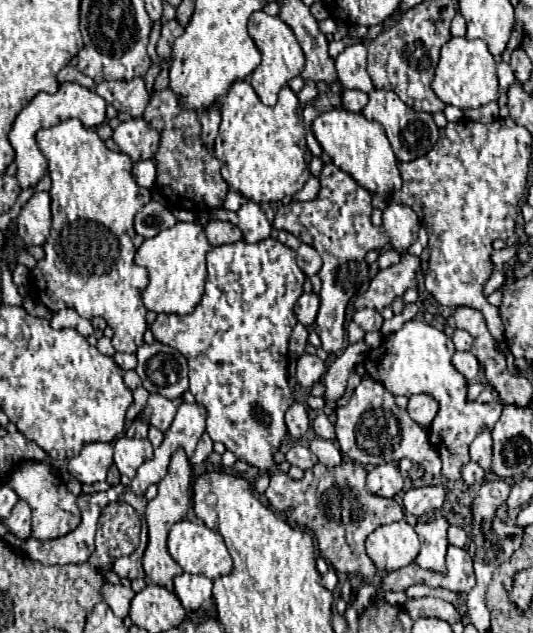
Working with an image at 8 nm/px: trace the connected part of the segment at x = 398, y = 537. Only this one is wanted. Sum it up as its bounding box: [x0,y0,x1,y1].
[366,522,420,570]

